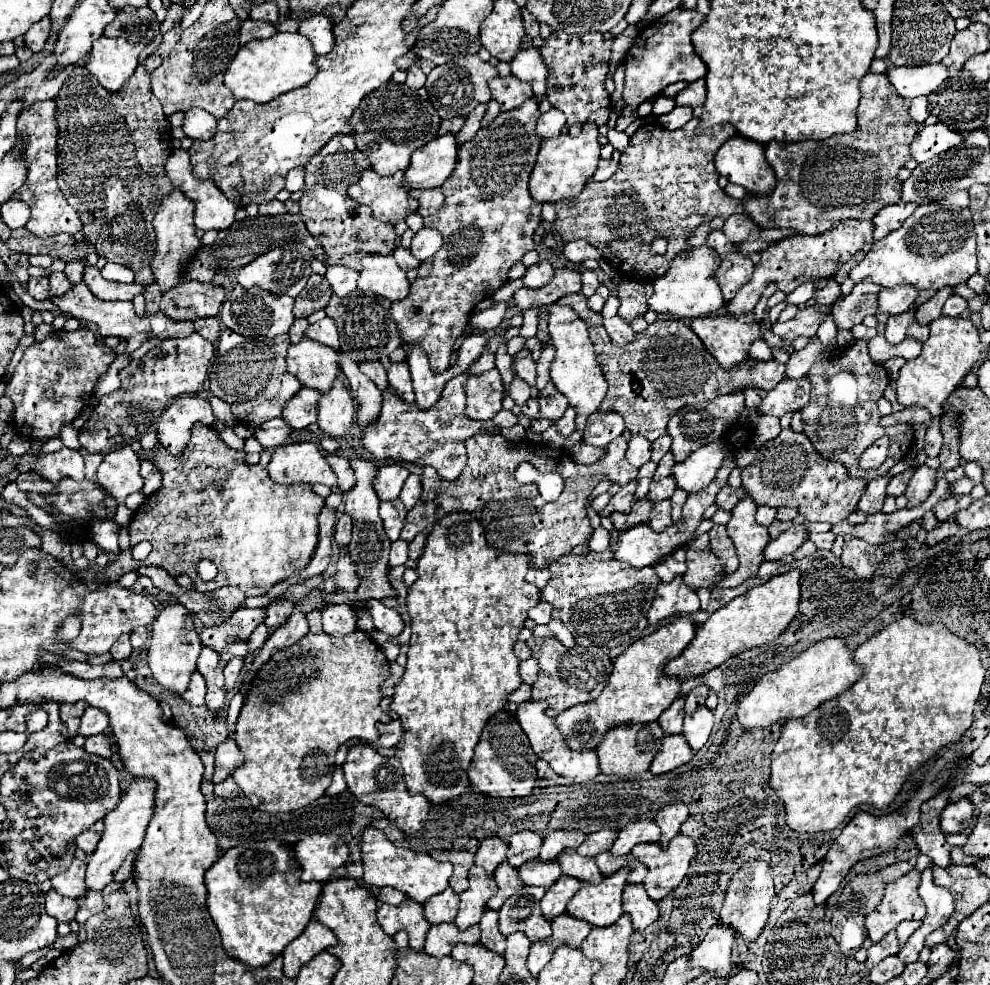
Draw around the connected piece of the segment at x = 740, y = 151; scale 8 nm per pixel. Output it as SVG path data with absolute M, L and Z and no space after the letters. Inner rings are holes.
M736 134L732 138L728 138L716 152L714 156L714 166L716 172L724 178L728 178L734 184L744 186L748 192L770 192L772 184L774 184L774 176L772 176L772 168L768 168L764 164L764 146L754 142L754 140L746 140L744 136Z

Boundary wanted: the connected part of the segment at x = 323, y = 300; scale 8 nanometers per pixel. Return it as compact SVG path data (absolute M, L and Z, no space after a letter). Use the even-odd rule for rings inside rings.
M312 274L306 288L298 294L298 298L294 302L294 316L308 318L312 312L326 308L330 296L332 296L332 288L330 288L328 280L320 274Z

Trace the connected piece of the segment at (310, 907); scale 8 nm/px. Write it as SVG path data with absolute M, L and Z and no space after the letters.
M276 840L240 844L226 850L206 872L208 912L230 958L252 968L274 960L306 928L316 908L322 884L302 882L302 868L290 846Z

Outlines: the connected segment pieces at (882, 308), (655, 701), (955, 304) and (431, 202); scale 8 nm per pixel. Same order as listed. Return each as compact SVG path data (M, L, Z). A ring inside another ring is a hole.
M910 284L904 286L892 286L892 288L882 288L880 296L878 296L878 312L886 312L886 314L900 314L904 310L908 310L910 304L914 304L918 296L918 288L912 288Z
M678 616L674 622L630 644L614 660L614 672L600 696L592 702L572 706L556 718L556 726L560 728L560 732L564 732L568 746L574 750L596 748L604 732L614 726L658 720L658 716L680 696L680 680L676 676L666 676L664 666L672 658L680 656L694 636L696 624L688 616Z
M952 294L952 296L946 300L946 304L944 304L944 314L946 314L946 316L962 316L962 314L966 312L966 308L968 308L968 302L966 302L962 296Z
M426 188L426 190L410 190L410 194L414 198L418 198L420 208L418 214L422 216L434 216L440 212L440 208L444 206L444 194L442 188Z

